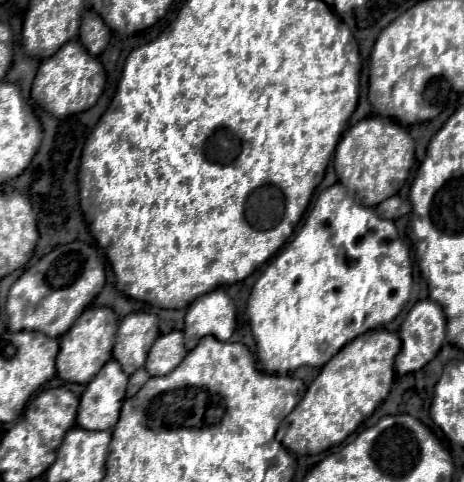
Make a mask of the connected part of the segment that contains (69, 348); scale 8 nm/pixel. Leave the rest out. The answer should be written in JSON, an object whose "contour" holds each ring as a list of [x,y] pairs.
{"contour":[[[88,307],[74,327],[66,335],[60,337],[60,353],[56,357],[56,369],[58,377],[62,381],[72,383],[90,383],[94,375],[102,369],[102,365],[112,359],[112,347],[114,347],[114,335],[118,329],[118,317],[108,307]]]}

